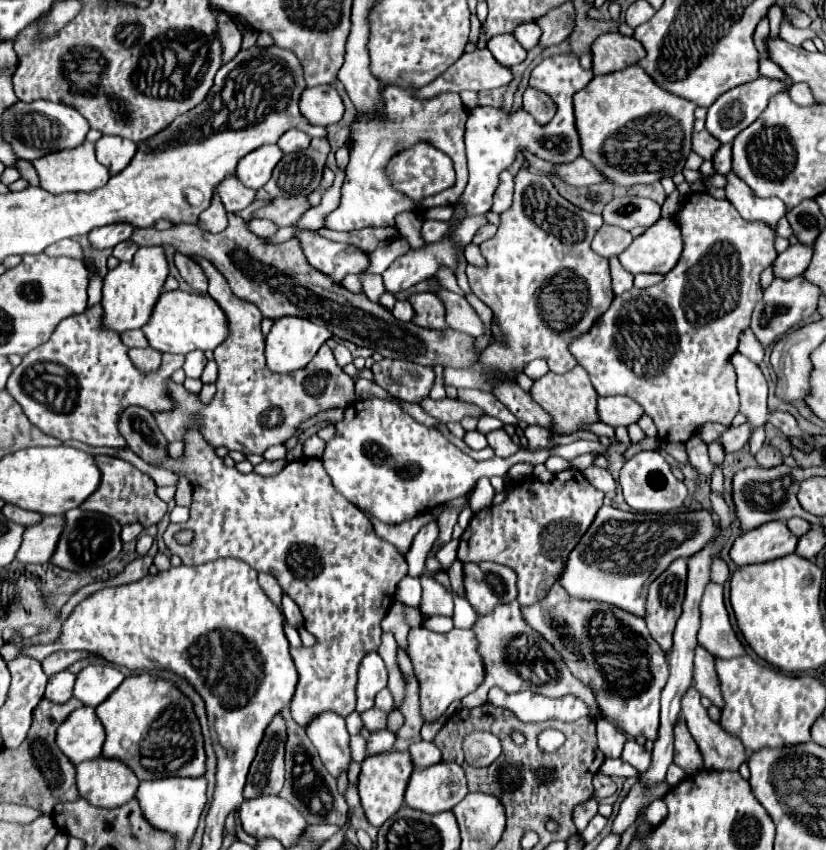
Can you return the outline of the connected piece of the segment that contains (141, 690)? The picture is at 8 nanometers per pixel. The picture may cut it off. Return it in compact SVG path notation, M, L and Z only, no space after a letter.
M148 673L126 677L126 681L96 707L96 715L106 731L102 755L128 765L140 781L204 775L206 755L200 725L192 703L174 683Z

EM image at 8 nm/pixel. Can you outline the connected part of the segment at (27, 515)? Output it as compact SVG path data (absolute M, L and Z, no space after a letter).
M4 505L4 507L2 507L2 513L4 513L4 517L8 517L8 519L12 519L14 523L20 523L20 525L24 525L24 527L36 525L36 523L42 521L42 515L38 515L38 513L34 513L34 511L20 509L20 507L16 507L16 505Z

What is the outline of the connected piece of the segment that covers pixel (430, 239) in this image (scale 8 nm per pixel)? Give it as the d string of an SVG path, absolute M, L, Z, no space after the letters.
M454 215L450 221L424 221L424 225L422 225L422 239L426 241L426 243L436 243L436 241L440 241L454 225L458 223L458 217Z

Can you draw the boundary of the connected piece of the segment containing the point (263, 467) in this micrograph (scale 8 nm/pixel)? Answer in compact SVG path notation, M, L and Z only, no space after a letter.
M278 459L278 461L262 461L260 465L254 467L254 473L258 475L276 475L280 469L284 469L288 465L286 459Z

